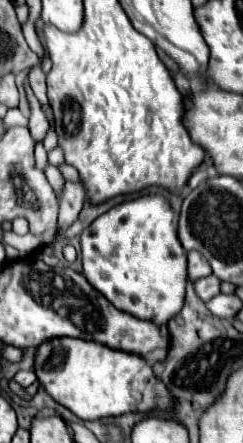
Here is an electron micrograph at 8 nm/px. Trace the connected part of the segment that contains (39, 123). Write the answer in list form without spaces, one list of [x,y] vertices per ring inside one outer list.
[[[25,80],[25,92],[27,92],[27,102],[29,102],[29,110],[31,110],[31,116],[29,116],[29,132],[35,140],[43,140],[45,138],[45,132],[47,132],[47,120],[45,120],[45,114],[41,110],[41,104],[37,102],[37,98],[33,96],[33,90],[29,88],[29,82]]]

